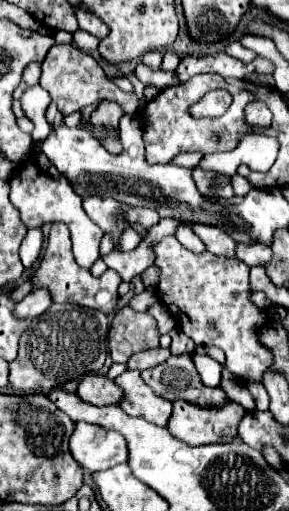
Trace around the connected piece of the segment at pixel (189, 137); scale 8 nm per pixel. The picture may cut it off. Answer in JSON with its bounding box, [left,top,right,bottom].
[144,75,270,163]

